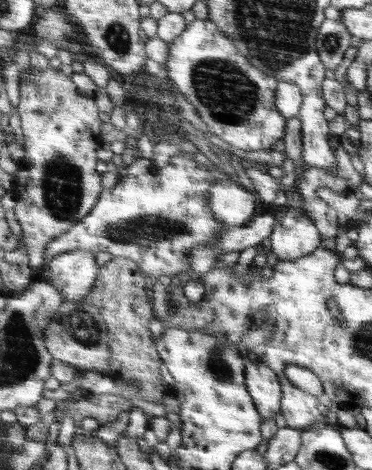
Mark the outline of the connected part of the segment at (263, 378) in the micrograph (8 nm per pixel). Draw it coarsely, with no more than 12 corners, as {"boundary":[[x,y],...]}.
{"boundary":[[261,361],[246,368],[246,389],[262,419],[276,419],[284,391]]}

